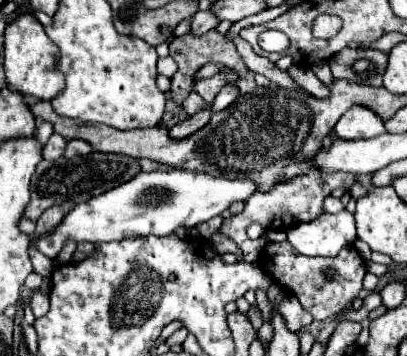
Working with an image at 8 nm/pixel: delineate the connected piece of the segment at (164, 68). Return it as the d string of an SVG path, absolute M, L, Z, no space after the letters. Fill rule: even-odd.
M166 56L166 58L160 58L160 60L158 60L158 74L172 78L172 76L174 76L174 72L176 72L176 62L174 62L170 56Z

